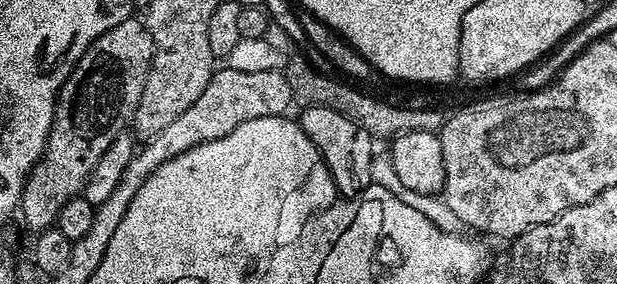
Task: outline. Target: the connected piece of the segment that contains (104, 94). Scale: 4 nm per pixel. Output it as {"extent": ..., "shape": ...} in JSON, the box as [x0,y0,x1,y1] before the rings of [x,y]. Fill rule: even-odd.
{"extent":[19,16,153,231],"shape":[[[136,16],[127,18],[119,27],[111,27],[79,59],[79,63],[71,71],[71,75],[57,92],[57,106],[53,109],[53,126],[45,144],[45,153],[33,166],[25,186],[21,188],[19,214],[25,225],[32,231],[50,228],[56,222],[63,203],[78,196],[84,190],[89,174],[101,162],[103,155],[115,143],[120,133],[126,132],[133,112],[137,109],[139,99],[143,95],[143,87],[149,78],[149,68],[153,65],[153,40],[151,31],[144,20]]]}

